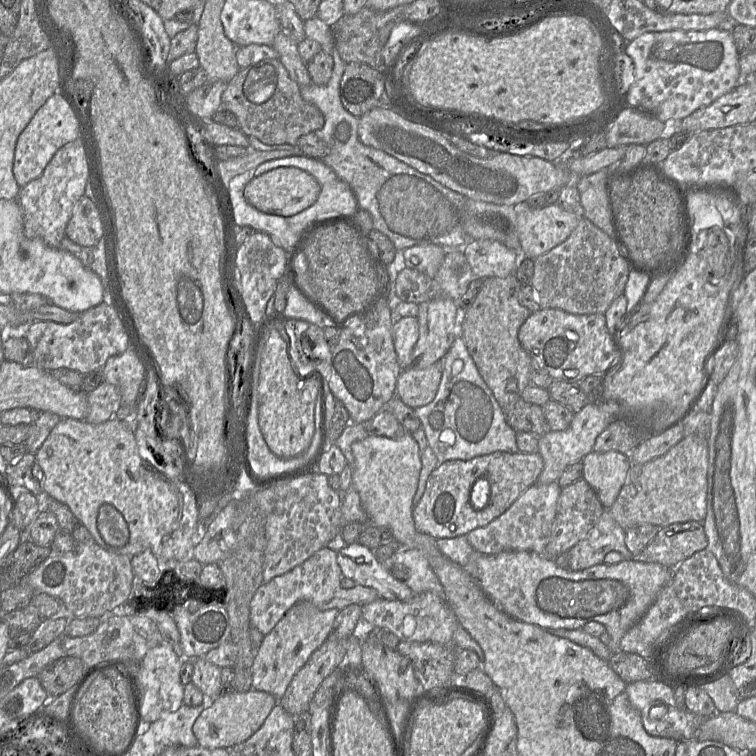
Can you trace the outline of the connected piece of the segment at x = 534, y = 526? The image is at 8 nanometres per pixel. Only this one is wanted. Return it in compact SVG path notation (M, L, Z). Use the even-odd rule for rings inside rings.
M558 482L533 484L502 515L467 534L474 550L482 554L532 551L544 555L556 518L561 489Z

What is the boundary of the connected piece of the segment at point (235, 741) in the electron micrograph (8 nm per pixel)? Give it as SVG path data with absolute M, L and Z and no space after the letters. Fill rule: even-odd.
M250 689L247 692L223 691L211 701L193 724L198 746L208 749L230 749L249 739L264 723L278 700L271 694Z

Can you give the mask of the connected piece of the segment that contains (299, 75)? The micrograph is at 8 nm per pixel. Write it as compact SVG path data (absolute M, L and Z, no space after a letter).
M281 30L271 45L278 53L278 59L286 68L289 76L299 86L310 85L312 79L307 70L307 63L298 52L298 43Z

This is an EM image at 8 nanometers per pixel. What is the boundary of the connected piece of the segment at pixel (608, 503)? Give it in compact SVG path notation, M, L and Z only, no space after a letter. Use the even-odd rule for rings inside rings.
M591 451L583 459L583 478L595 490L599 500L606 509L610 509L616 501L631 467L629 455L619 451Z

